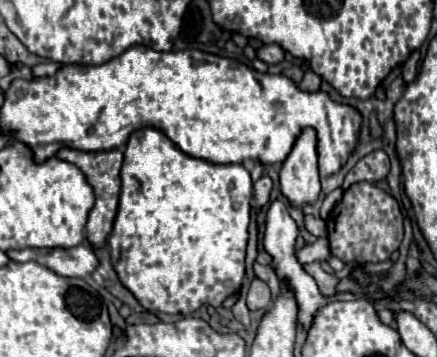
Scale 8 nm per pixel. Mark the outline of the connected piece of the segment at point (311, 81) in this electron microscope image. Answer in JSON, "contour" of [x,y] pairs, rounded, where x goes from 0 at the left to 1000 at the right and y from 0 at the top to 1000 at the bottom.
{"contour":[[[700,199],[696,204],[696,221],[686,227],[686,249],[691,255],[728,255],[732,249],[732,232],[737,232],[737,216],[732,210],[723,210],[719,199]]]}

